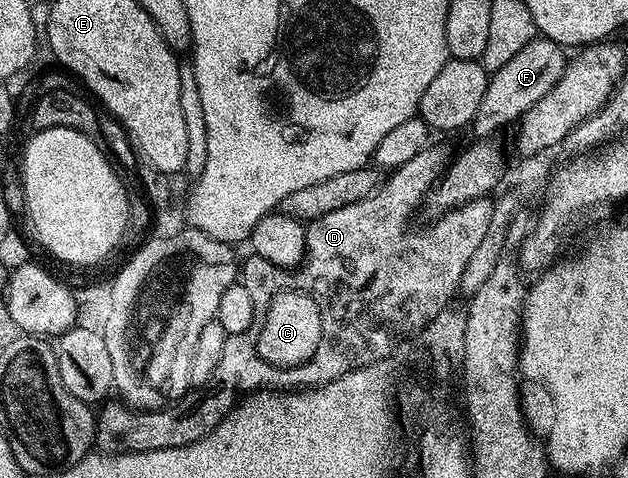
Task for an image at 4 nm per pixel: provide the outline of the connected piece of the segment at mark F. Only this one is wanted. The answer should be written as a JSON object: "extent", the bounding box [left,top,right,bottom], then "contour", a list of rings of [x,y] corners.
{"extent":[469,37,567,139],"contour":[[[534,37],[506,65],[492,72],[483,100],[479,103],[479,111],[469,124],[470,131],[474,133],[472,136],[477,139],[490,138],[496,134],[495,131],[519,121],[562,78],[567,64],[564,53],[564,48],[549,38]]]}

